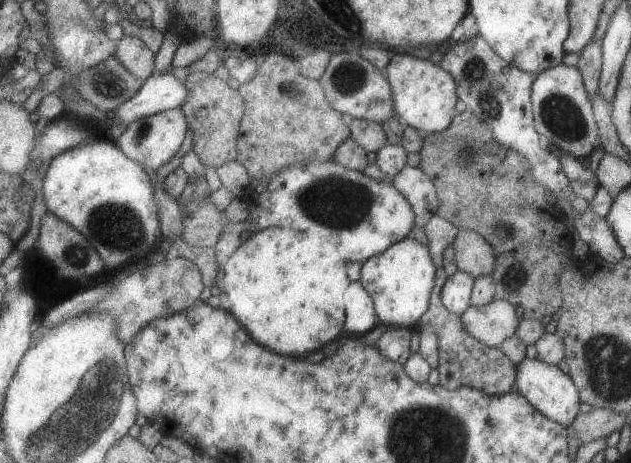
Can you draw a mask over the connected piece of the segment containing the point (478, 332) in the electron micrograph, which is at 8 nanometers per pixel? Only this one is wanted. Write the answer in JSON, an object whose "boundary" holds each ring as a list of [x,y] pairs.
{"boundary":[[[493,299],[482,306],[469,306],[460,316],[465,333],[489,347],[511,337],[518,326],[515,308],[505,300]]]}

